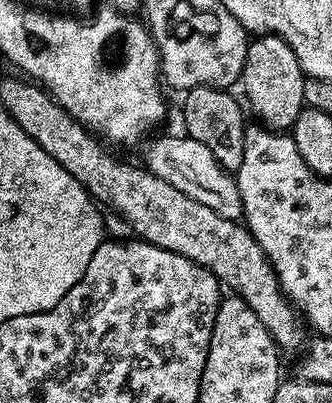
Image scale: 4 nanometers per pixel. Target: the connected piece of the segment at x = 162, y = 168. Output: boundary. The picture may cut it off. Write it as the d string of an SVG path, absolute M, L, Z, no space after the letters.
M167 135L155 136L146 149L145 168L155 173L164 183L172 183L176 191L184 191L184 195L192 195L196 203L204 203L204 207L212 207L216 215L224 215L224 219L238 221L242 214L242 199L238 183L233 172L228 171L204 143L191 137L172 138Z

